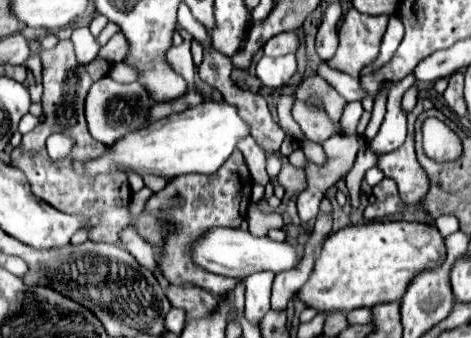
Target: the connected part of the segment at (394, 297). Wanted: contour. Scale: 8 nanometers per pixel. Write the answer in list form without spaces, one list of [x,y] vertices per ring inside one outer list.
[[[367,222],[345,226],[323,242],[309,280],[297,290],[297,298],[317,312],[349,312],[397,302],[409,280],[429,268],[429,262],[445,258],[445,244],[439,230],[419,222]]]

